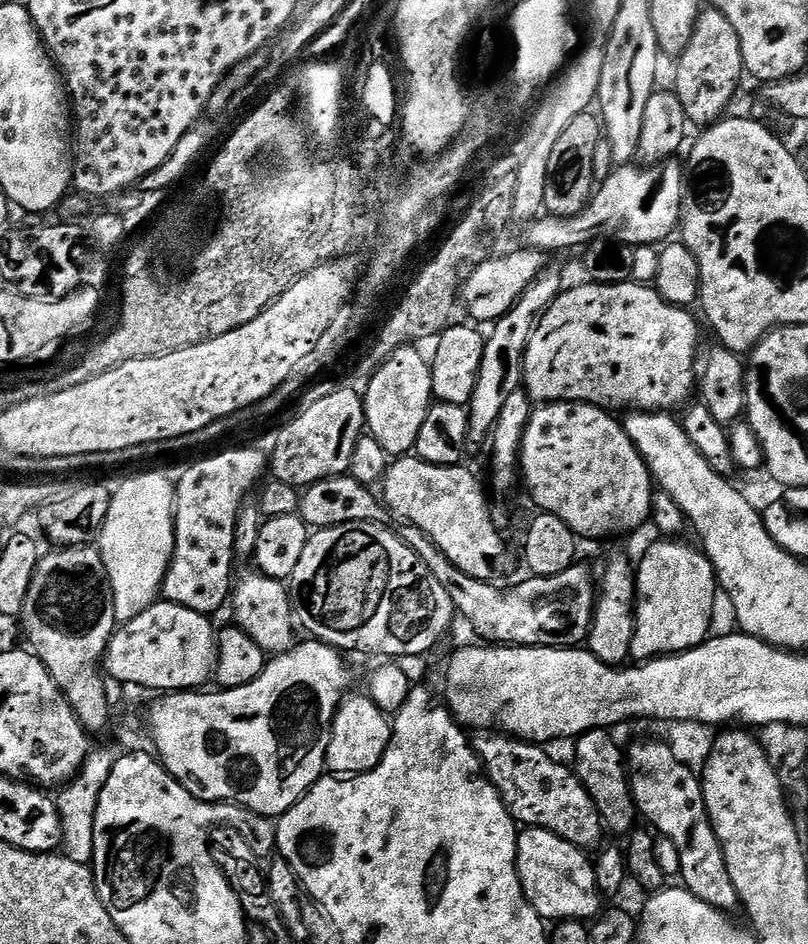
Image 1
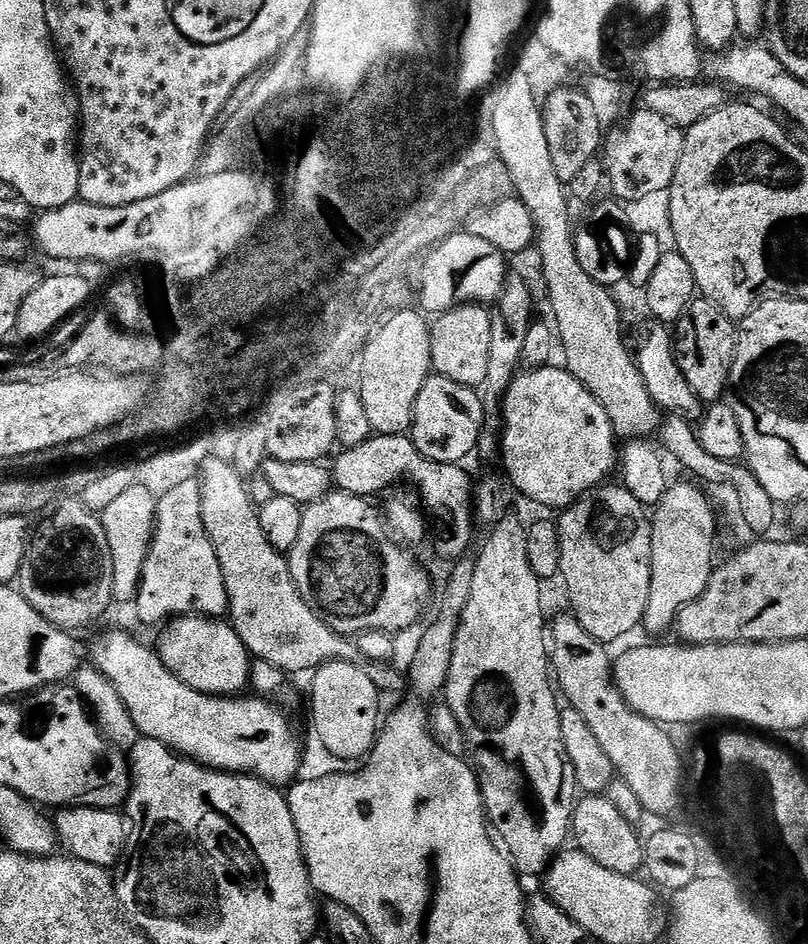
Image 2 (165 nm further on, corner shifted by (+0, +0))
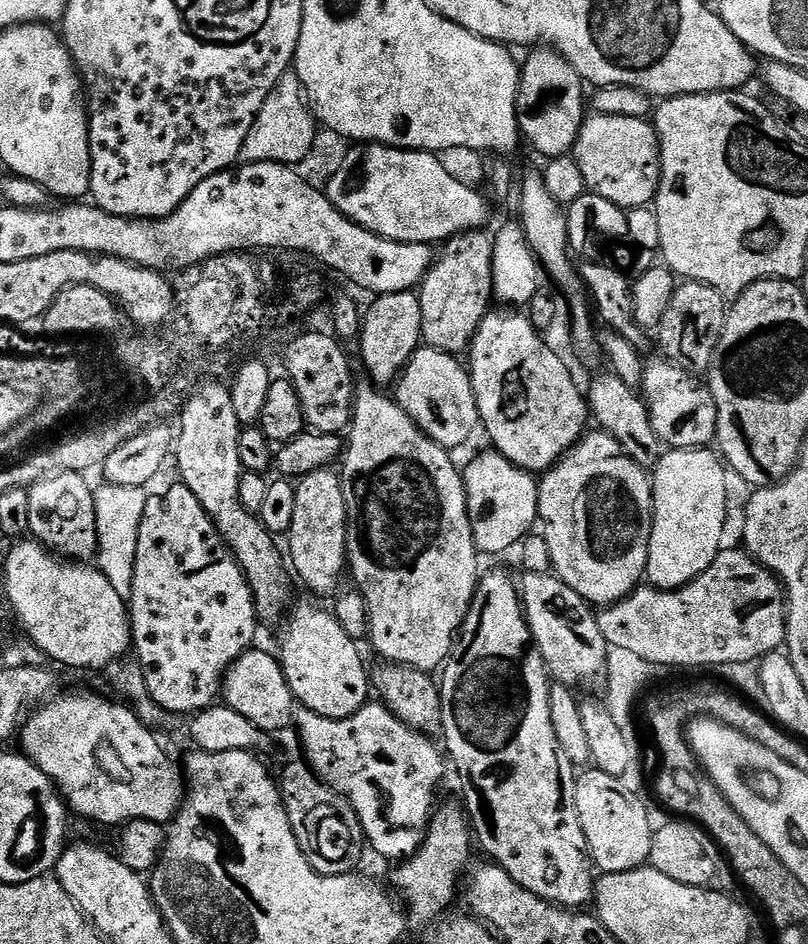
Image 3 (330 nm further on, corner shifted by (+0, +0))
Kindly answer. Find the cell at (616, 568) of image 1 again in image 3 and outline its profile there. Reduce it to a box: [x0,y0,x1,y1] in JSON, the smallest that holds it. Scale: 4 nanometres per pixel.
[539,430,652,606]

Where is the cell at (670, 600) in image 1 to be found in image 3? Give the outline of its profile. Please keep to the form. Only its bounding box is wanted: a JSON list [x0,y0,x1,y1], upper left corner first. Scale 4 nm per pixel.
[646,447,727,589]

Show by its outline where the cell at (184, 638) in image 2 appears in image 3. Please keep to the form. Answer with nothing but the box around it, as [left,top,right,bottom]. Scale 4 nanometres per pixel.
[222,646,298,734]

